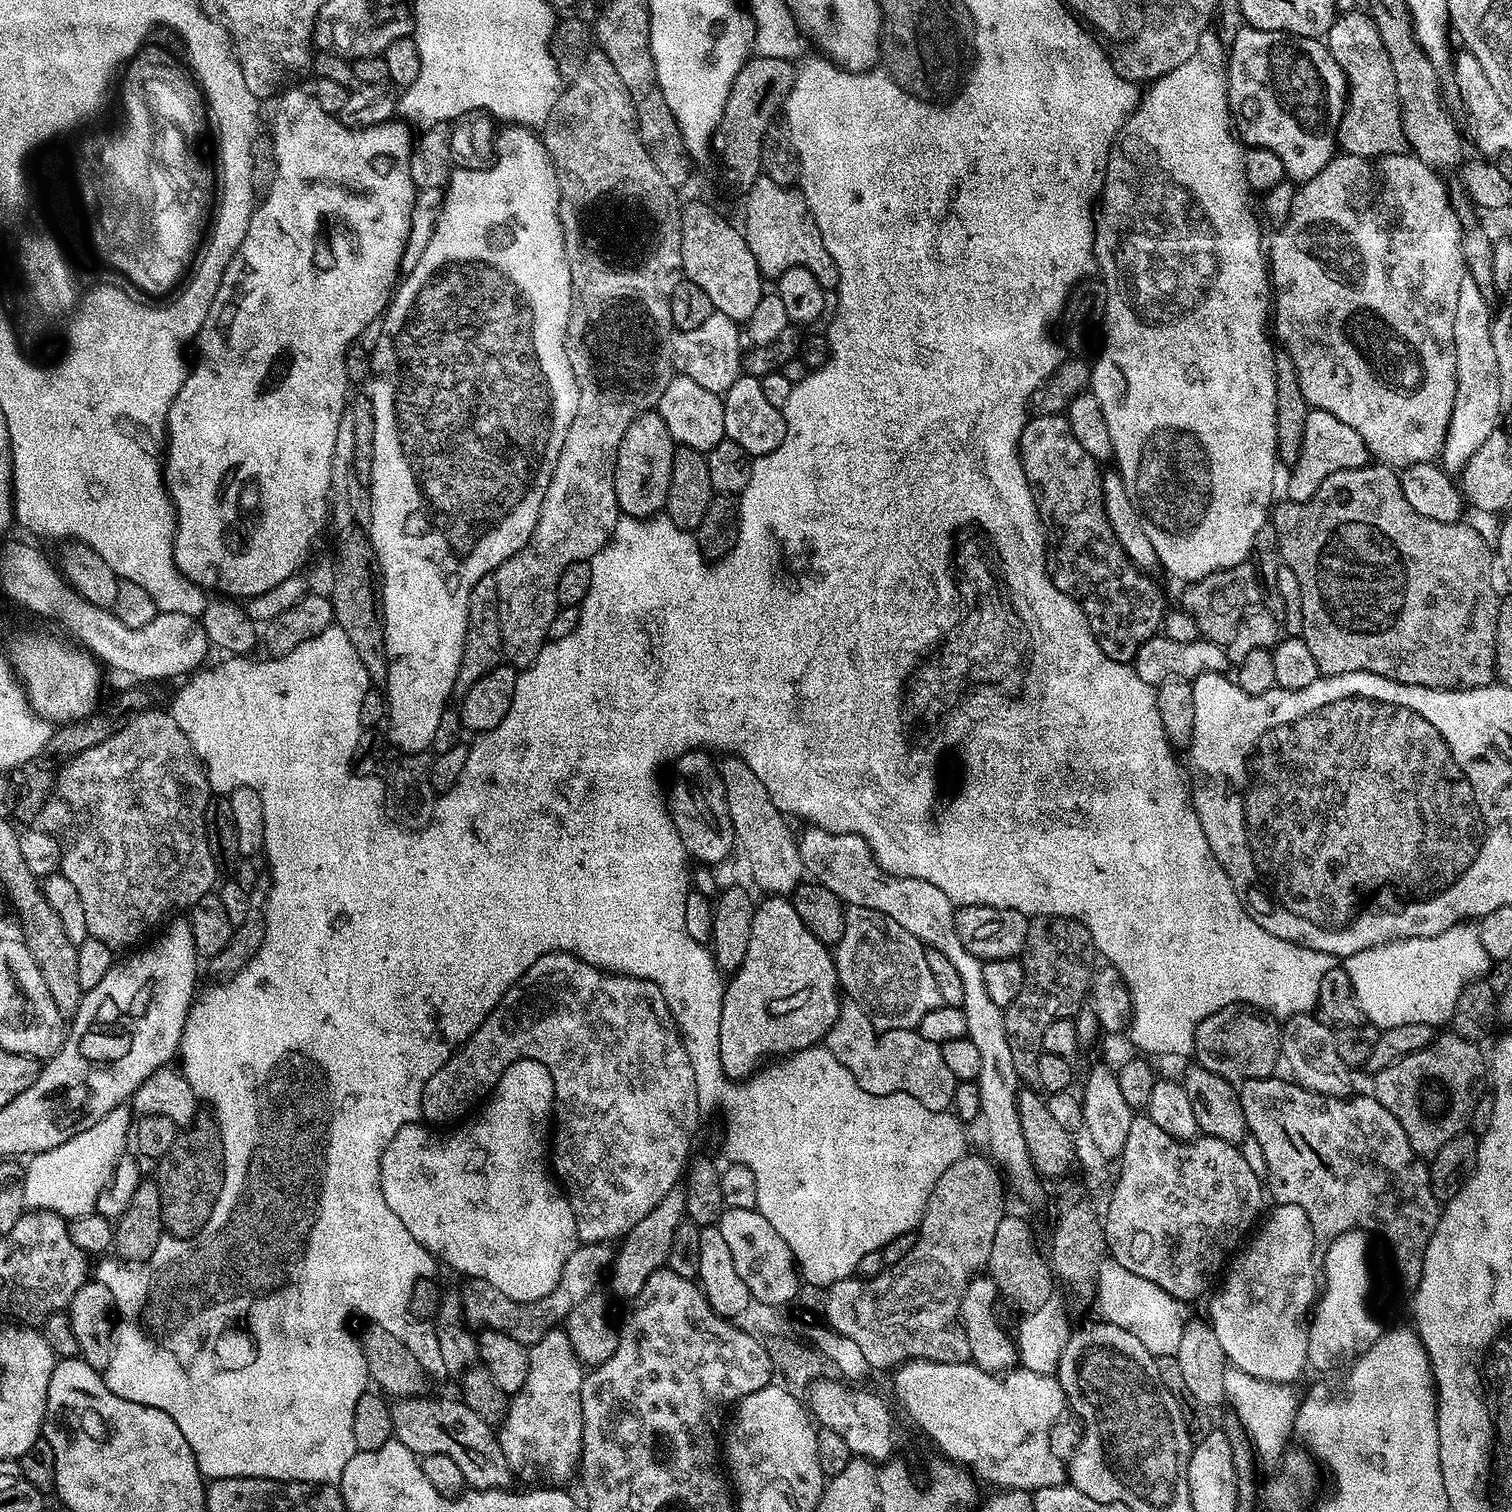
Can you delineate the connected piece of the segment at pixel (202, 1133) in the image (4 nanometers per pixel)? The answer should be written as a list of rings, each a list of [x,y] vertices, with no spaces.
[[[197,1115],[191,1126],[177,1131],[174,1146],[155,1165],[154,1179],[160,1195],[164,1231],[180,1240],[191,1240],[206,1226],[224,1181],[225,1154],[221,1150],[220,1130],[215,1119],[205,1116]]]

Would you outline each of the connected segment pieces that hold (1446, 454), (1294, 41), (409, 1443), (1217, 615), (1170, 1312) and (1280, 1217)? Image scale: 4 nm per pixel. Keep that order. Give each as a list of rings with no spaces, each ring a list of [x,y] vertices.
[[[1467,274],[1462,278],[1462,287],[1458,289],[1458,307],[1454,313],[1454,354],[1456,355],[1456,389],[1454,390],[1454,410],[1450,414],[1450,426],[1446,430],[1446,438],[1444,439],[1444,450],[1442,453],[1442,464],[1449,473],[1456,474],[1464,469],[1466,462],[1470,458],[1470,454],[1474,454],[1474,450],[1478,450],[1478,446],[1482,446],[1482,442],[1486,442],[1486,438],[1490,438],[1490,434],[1497,431],[1498,424],[1496,418],[1502,405],[1500,403],[1500,387],[1498,386],[1498,365],[1494,359],[1494,347],[1491,342],[1490,330],[1494,315],[1494,308],[1486,304],[1485,299],[1482,298],[1482,293],[1478,290],[1478,286],[1474,283],[1474,278]]]
[[[1246,26],[1226,52],[1228,110],[1239,139],[1248,148],[1265,148],[1284,163],[1284,174],[1297,185],[1305,184],[1337,155],[1336,132],[1348,106],[1348,80],[1334,62],[1327,43],[1310,36],[1291,36],[1289,32],[1267,32]]]
[[[432,1394],[422,1396],[405,1396],[391,1401],[392,1409],[392,1435],[397,1440],[401,1440],[411,1452],[417,1457],[423,1458],[430,1454],[446,1454],[451,1461],[458,1465],[458,1470],[462,1470],[465,1485],[473,1489],[499,1488],[507,1489],[508,1484],[514,1479],[512,1467],[506,1462],[506,1454],[502,1454],[499,1435],[494,1431],[493,1425],[482,1422],[470,1406],[466,1406],[459,1398],[453,1400],[435,1400]]]
[[[1248,562],[1218,570],[1201,580],[1193,580],[1185,588],[1188,589],[1180,596],[1179,607],[1184,608],[1186,614],[1194,618],[1194,622],[1198,622],[1198,630],[1203,639],[1225,646],[1234,638],[1242,618],[1246,618],[1246,614],[1253,611],[1262,600],[1257,569]]]
[[[1105,1258],[1098,1266],[1098,1301],[1100,1300],[1099,1319],[1105,1324],[1122,1326],[1122,1330],[1130,1330],[1146,1350],[1150,1350],[1152,1355],[1163,1358],[1173,1355],[1178,1350],[1178,1342],[1182,1342],[1186,1315],[1184,1316],[1185,1305],[1181,1301],[1174,1299],[1166,1290],[1154,1286],[1154,1282],[1146,1282],[1146,1278],[1138,1278],[1138,1274],[1126,1270],[1118,1261]]]
[[[1276,1204],[1273,1209],[1273,1212],[1268,1216],[1268,1221],[1264,1224],[1264,1229],[1262,1229],[1260,1233],[1258,1233],[1259,1231],[1255,1233],[1255,1236],[1257,1235],[1256,1241],[1254,1241],[1248,1249],[1245,1247],[1243,1251],[1235,1257],[1235,1260],[1237,1259],[1236,1265],[1234,1265],[1234,1260],[1234,1263],[1227,1269],[1226,1275],[1223,1277],[1223,1280],[1225,1279],[1224,1285],[1222,1285],[1222,1280],[1219,1287],[1215,1289],[1215,1292],[1217,1291],[1216,1297],[1213,1298],[1212,1305],[1208,1308],[1209,1317],[1207,1316],[1207,1319],[1211,1323],[1214,1334],[1218,1334],[1218,1343],[1221,1344],[1229,1365],[1231,1365],[1233,1369],[1245,1372],[1247,1375],[1253,1375],[1254,1378],[1269,1380],[1272,1383],[1291,1384],[1298,1381],[1297,1379],[1300,1376],[1300,1371],[1305,1371],[1308,1363],[1308,1321],[1310,1319],[1310,1313],[1314,1307],[1314,1301],[1318,1296],[1318,1252],[1316,1256],[1318,1237],[1313,1234],[1312,1223],[1306,1214],[1306,1210],[1302,1210],[1302,1206],[1294,1206],[1293,1204]]]

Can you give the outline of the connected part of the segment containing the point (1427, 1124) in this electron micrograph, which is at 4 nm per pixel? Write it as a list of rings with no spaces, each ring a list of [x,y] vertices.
[[[1451,1030],[1437,1035],[1422,1050],[1386,1066],[1386,1070],[1375,1073],[1371,1077],[1371,1095],[1375,1096],[1394,1118],[1398,1118],[1398,1126],[1406,1130],[1406,1138],[1410,1138],[1410,1146],[1421,1158],[1431,1158],[1450,1142],[1450,1138],[1461,1135],[1469,1127],[1471,1112],[1481,1095],[1480,1083],[1486,1080],[1486,1056],[1480,1053],[1481,1045],[1475,1040],[1462,1038]]]

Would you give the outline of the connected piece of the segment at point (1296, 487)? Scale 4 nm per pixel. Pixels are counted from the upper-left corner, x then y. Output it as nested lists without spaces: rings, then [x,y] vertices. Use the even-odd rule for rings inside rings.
[[[1311,409],[1306,414],[1306,426],[1302,430],[1300,453],[1296,463],[1291,465],[1288,476],[1287,499],[1293,504],[1306,502],[1330,474],[1338,470],[1354,470],[1369,463],[1370,453],[1366,442],[1362,442],[1356,430],[1346,426],[1346,422],[1334,418],[1334,414],[1326,414],[1326,410]]]

